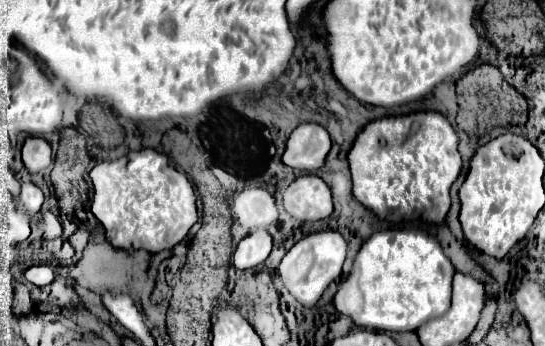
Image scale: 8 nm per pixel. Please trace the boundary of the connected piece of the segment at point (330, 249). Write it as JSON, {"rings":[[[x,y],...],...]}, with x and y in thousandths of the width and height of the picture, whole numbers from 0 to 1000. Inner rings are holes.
{"rings":[[[593,665],[593,671],[574,671],[556,682],[516,751],[512,763],[512,792],[530,832],[530,844],[563,890],[578,884],[582,867],[589,861],[593,838],[607,821],[626,792],[629,757],[637,740],[637,694],[615,671],[615,665]]]}

